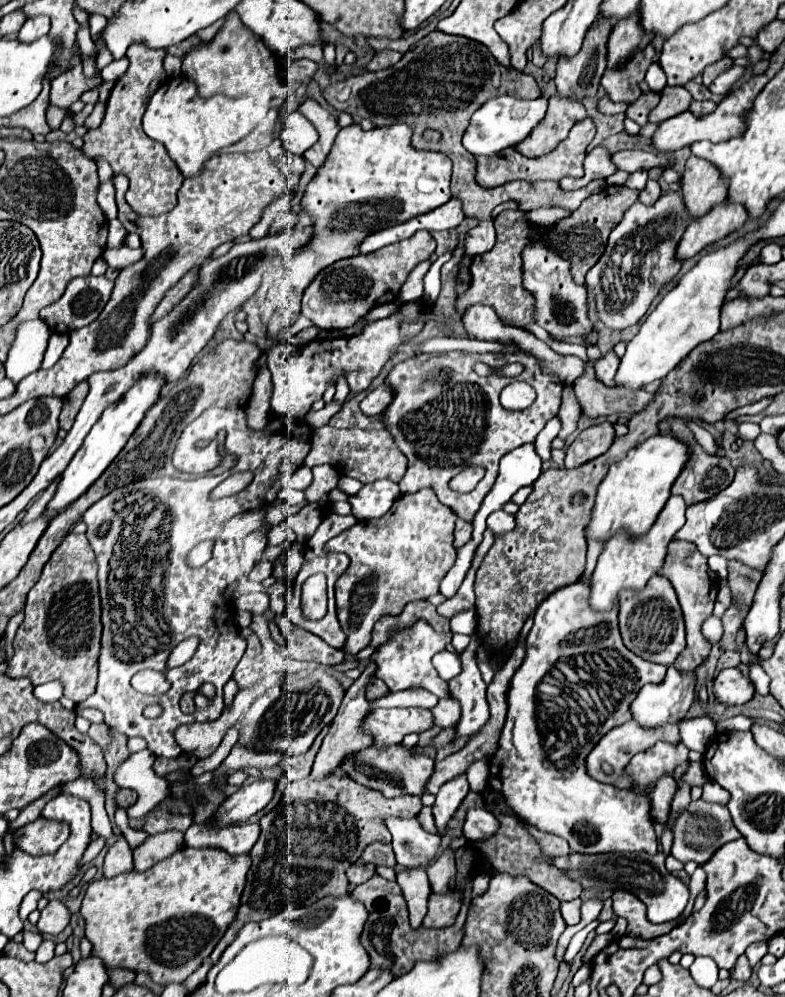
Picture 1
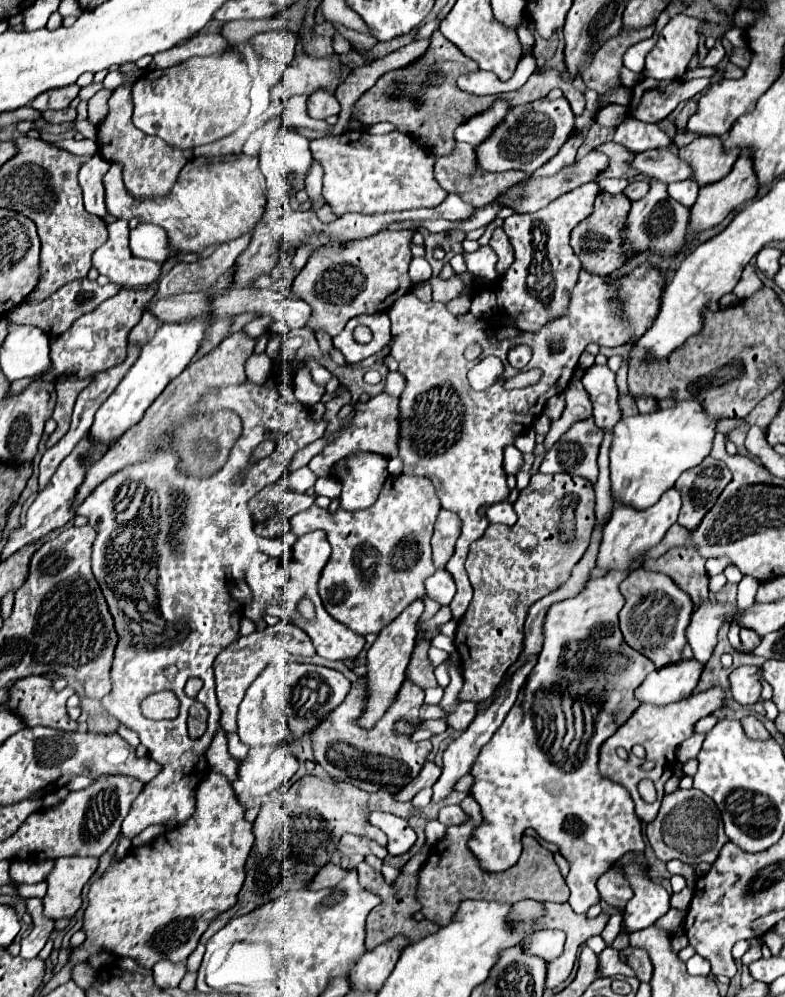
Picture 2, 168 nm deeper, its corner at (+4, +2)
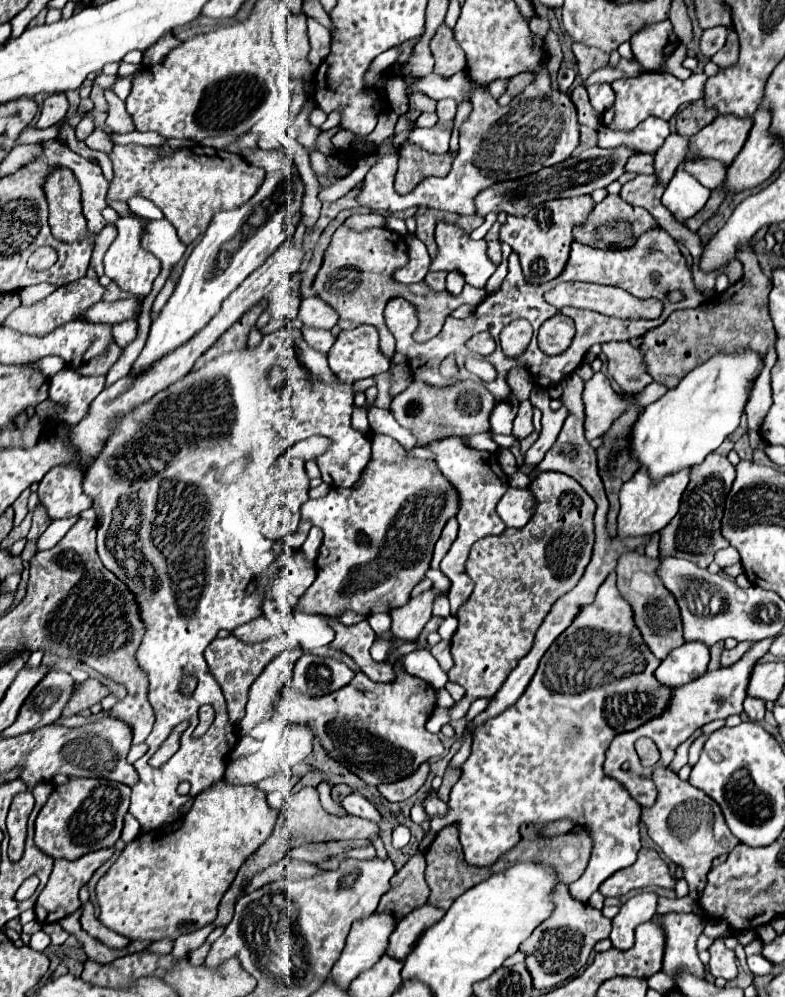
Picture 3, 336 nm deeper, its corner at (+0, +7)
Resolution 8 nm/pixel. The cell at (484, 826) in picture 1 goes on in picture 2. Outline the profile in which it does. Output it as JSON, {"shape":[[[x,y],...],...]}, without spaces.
{"shape":[[[448,805],[448,807],[442,807],[440,809],[440,815],[438,815],[438,821],[444,823],[446,827],[454,827],[454,825],[462,825],[464,821],[468,821],[470,817],[462,811],[460,805]]]}

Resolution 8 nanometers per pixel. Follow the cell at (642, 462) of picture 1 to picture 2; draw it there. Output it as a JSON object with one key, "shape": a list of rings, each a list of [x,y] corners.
{"shape":[[[678,401],[674,409],[620,419],[618,425],[614,425],[614,441],[610,449],[612,501],[640,511],[652,507],[686,469],[698,465],[710,453],[714,427],[716,419],[696,401]]]}

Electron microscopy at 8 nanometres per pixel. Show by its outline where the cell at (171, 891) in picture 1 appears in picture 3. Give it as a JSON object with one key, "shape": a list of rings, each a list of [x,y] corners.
{"shape":[[[220,780],[194,798],[192,808],[184,820],[180,818],[152,832],[140,834],[122,850],[120,858],[110,866],[110,870],[100,878],[96,886],[100,922],[110,930],[126,936],[128,940],[150,942],[166,936],[176,940],[180,934],[194,932],[206,922],[214,922],[216,908],[224,892],[230,888],[238,866],[242,866],[242,860],[270,836],[276,818],[278,810],[268,806],[266,792],[256,786],[232,786]]]}

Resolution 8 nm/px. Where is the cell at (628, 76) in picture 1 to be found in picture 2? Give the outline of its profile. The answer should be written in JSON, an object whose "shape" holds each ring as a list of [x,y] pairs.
{"shape":[[[654,25],[632,31],[632,33],[620,31],[618,37],[610,39],[602,49],[598,49],[590,69],[586,69],[586,73],[582,75],[588,89],[594,89],[600,95],[620,89],[622,87],[620,71],[624,67],[624,63],[622,63],[624,53],[628,51],[628,47],[652,37],[652,33],[654,33]]]}

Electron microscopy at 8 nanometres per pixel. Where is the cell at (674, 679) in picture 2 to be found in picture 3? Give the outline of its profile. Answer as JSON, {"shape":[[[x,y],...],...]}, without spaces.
{"shape":[[[684,642],[680,648],[674,648],[656,668],[656,678],[672,688],[678,688],[682,684],[688,684],[690,680],[696,680],[698,676],[702,676],[708,668],[710,662],[710,648],[704,642]]]}

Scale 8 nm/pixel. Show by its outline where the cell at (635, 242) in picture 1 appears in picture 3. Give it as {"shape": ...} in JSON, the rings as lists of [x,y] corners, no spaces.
{"shape":[[[670,134],[654,154],[654,168],[656,168],[658,180],[668,184],[678,164],[686,158],[686,154],[688,154],[688,138],[680,134]]]}

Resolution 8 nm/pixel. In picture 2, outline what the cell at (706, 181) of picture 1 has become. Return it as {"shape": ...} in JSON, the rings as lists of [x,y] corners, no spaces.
{"shape":[[[696,137],[686,147],[680,147],[678,155],[694,169],[692,179],[704,187],[724,179],[732,171],[732,165],[740,153],[726,151],[720,137]]]}

